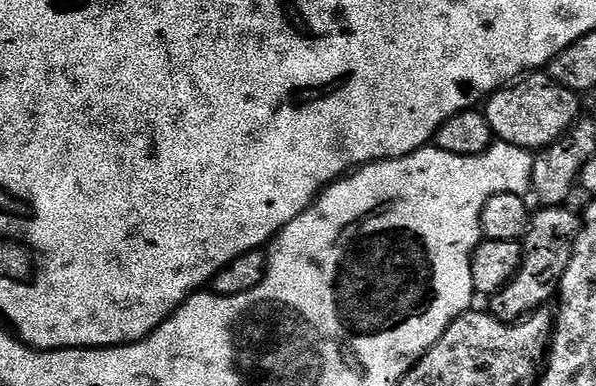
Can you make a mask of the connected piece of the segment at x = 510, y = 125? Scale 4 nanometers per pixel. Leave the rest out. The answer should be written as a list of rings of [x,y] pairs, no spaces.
[[[531,73],[495,91],[485,100],[484,114],[495,140],[537,153],[555,143],[573,123],[578,122],[578,99],[575,92],[553,82],[549,74]]]

